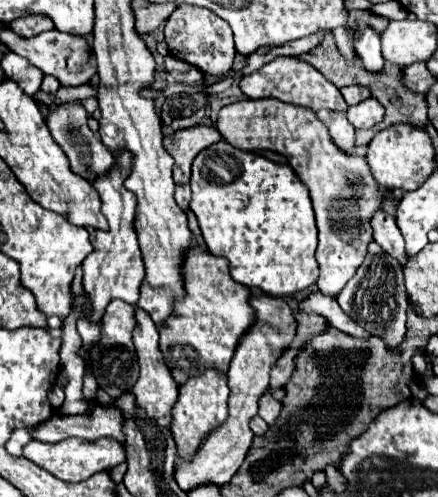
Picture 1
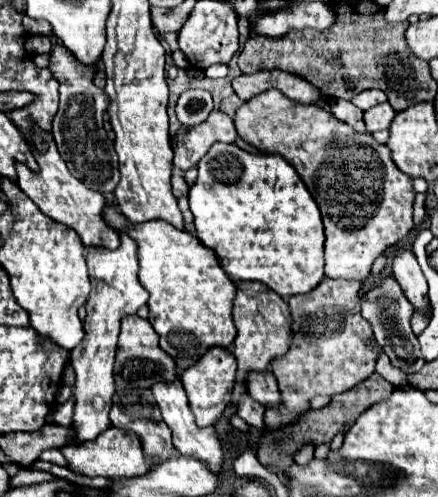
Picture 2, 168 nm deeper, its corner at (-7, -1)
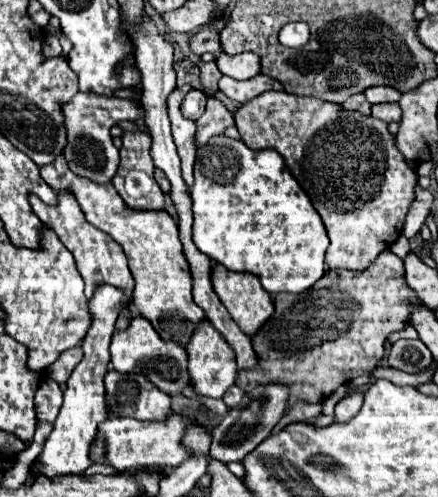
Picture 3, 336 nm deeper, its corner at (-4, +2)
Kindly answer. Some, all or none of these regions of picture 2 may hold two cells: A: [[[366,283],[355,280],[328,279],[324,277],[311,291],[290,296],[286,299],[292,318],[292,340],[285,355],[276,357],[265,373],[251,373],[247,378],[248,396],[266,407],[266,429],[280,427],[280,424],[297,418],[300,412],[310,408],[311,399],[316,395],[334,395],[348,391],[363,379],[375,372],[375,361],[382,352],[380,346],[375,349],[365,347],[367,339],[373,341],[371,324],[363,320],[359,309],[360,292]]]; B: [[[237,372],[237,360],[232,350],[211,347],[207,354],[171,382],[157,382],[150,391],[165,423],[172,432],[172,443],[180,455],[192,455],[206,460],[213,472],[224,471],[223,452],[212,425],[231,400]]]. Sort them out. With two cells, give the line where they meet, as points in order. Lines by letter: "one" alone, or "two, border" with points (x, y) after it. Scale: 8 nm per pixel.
A: two, border (270, 367), (271, 374), (277, 384), (280, 402), (275, 407), (267, 409)
B: two, border (179, 375), (194, 421), (201, 427), (211, 426)

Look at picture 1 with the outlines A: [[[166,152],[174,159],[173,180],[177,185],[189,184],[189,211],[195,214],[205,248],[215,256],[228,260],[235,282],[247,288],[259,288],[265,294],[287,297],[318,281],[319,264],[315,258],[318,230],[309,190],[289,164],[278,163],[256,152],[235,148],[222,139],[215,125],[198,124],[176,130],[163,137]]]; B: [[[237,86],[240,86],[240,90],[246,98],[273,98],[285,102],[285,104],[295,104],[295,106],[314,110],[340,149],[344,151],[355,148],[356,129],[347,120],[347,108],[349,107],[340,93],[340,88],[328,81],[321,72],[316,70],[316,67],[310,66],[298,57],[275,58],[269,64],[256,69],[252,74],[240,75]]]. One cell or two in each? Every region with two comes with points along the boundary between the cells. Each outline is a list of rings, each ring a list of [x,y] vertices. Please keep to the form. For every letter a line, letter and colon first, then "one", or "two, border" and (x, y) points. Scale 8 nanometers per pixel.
A: two, border (222, 140), (208, 145), (193, 160), (190, 166), (189, 183)
B: two, border (346, 111), (322, 108), (316, 112)

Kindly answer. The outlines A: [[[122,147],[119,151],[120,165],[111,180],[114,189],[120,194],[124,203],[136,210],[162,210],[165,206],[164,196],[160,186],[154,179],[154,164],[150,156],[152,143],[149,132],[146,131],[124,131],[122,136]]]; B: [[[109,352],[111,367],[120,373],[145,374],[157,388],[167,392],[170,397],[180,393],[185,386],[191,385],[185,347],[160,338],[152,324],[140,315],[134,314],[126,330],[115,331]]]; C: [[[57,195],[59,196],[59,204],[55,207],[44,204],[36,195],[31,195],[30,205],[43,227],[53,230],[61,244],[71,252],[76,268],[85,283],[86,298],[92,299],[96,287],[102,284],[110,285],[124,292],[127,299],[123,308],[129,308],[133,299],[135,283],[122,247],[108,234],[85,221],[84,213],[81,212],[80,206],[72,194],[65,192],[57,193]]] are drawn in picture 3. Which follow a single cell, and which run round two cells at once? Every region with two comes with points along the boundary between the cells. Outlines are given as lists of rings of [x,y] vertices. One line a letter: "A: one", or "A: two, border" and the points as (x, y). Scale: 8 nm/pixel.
A: one
B: one
C: one

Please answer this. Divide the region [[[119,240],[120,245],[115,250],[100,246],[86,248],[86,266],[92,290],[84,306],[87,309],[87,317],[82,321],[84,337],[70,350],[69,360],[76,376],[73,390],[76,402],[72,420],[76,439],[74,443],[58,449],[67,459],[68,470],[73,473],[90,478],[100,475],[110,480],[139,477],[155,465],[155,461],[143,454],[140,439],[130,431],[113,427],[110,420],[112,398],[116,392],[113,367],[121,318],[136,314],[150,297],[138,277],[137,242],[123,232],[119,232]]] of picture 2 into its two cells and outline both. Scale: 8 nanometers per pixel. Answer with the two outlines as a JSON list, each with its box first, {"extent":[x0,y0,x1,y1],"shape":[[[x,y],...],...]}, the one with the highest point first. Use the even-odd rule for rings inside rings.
[{"extent":[69,232,150,444],"shape":[[[119,232],[119,240],[120,245],[115,250],[100,246],[86,248],[86,266],[92,290],[84,306],[87,309],[87,317],[82,321],[84,337],[70,350],[69,360],[76,376],[73,390],[76,402],[72,420],[72,427],[76,432],[74,444],[94,440],[112,426],[110,410],[116,392],[113,367],[121,318],[136,314],[150,297],[138,277],[137,242],[123,232]]]},{"extent":[58,426,155,480],"shape":[[[113,426],[96,436],[94,440],[79,444],[67,444],[58,450],[67,459],[68,470],[90,478],[95,478],[99,475],[110,480],[139,477],[152,470],[155,465],[155,461],[149,460],[143,454],[140,439],[135,434]]]}]

